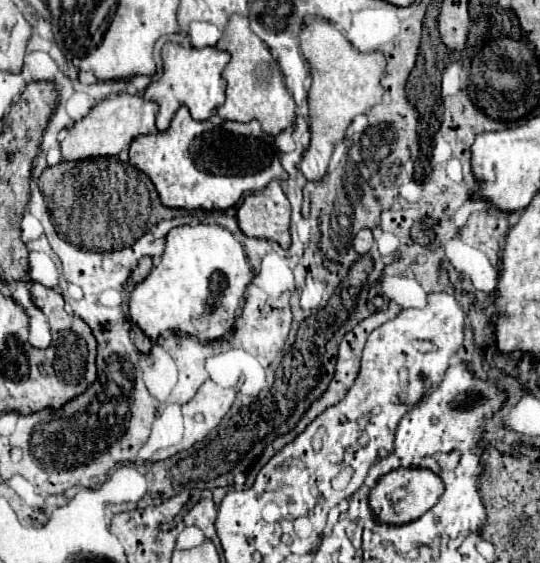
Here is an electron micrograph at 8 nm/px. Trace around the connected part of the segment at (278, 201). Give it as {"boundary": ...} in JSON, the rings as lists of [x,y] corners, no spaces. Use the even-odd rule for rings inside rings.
{"boundary":[[[272,180],[264,190],[248,194],[236,216],[246,236],[274,240],[282,248],[290,248],[290,204],[280,182]]]}

